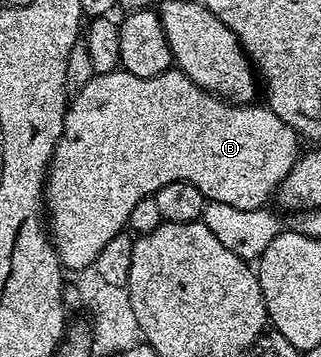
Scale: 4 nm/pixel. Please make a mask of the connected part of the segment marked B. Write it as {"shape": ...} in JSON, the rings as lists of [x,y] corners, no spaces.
{"shape":[[[121,70],[99,76],[94,75],[88,82],[88,86],[84,86],[84,90],[73,93],[69,101],[62,127],[62,137],[58,139],[44,185],[44,208],[48,213],[48,231],[54,242],[54,249],[58,251],[63,269],[79,270],[97,265],[100,250],[104,250],[104,246],[108,246],[112,238],[123,235],[127,231],[130,215],[136,207],[136,202],[140,202],[146,196],[153,196],[160,190],[160,186],[168,186],[168,182],[188,182],[196,186],[196,190],[200,190],[200,194],[204,194],[207,201],[224,202],[224,206],[232,206],[236,210],[266,208],[269,200],[271,203],[272,197],[284,182],[284,178],[288,178],[292,166],[299,158],[300,137],[292,130],[292,126],[280,122],[280,118],[276,118],[276,114],[269,106],[254,107],[250,104],[231,104],[228,100],[220,100],[211,92],[206,92],[200,86],[196,86],[196,82],[192,82],[177,70],[168,71],[147,80],[136,78],[136,74],[128,74]]]}

